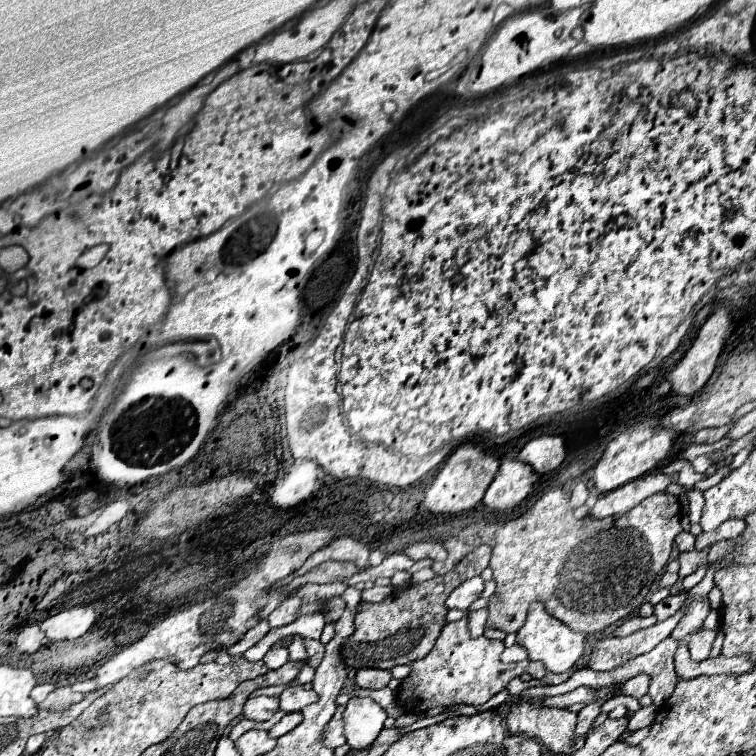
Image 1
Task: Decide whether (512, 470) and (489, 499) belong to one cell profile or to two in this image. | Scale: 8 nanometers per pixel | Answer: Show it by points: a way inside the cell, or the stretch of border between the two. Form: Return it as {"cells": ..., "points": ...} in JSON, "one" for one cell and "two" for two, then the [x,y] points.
{"cells":"one","points":[[491,494]]}

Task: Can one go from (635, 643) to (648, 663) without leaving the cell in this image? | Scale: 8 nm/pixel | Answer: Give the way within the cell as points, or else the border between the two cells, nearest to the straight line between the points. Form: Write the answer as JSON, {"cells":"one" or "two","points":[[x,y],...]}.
{"cells":"two","points":[[589,666],[596,672],[611,671],[611,669],[616,669],[639,655],[652,651],[663,639],[670,637]]}

